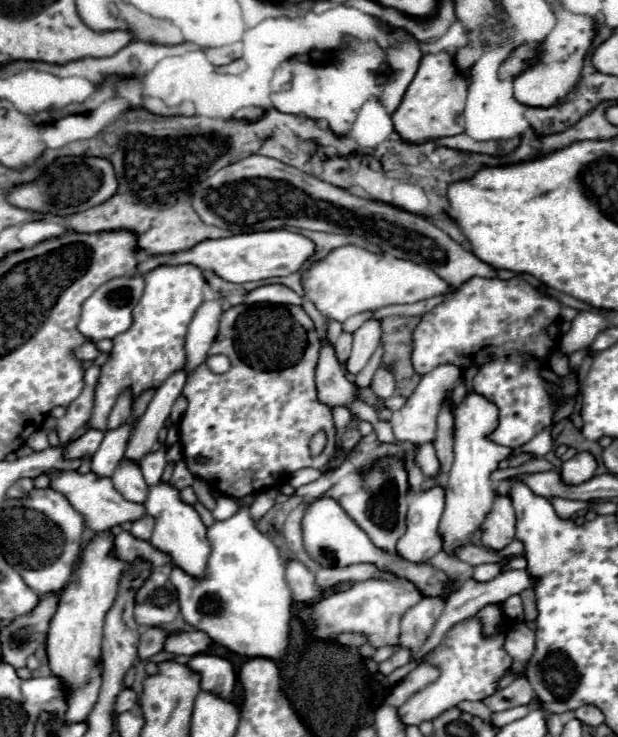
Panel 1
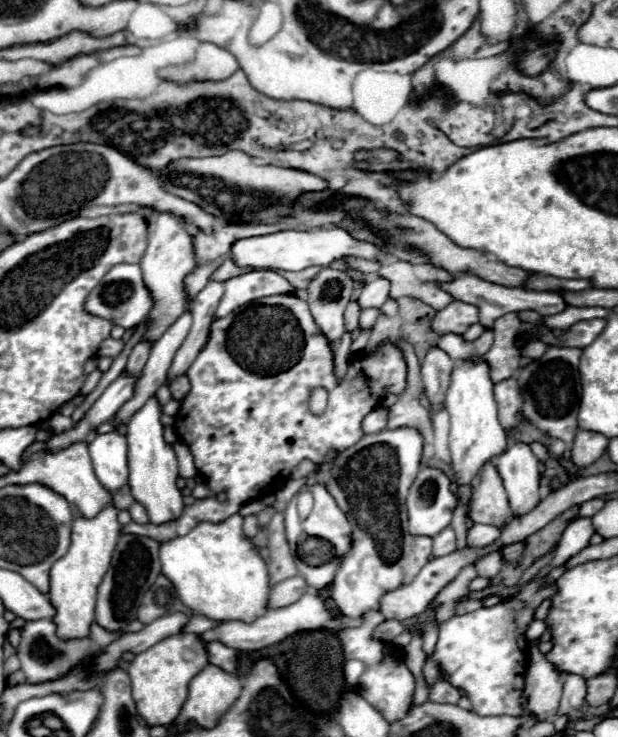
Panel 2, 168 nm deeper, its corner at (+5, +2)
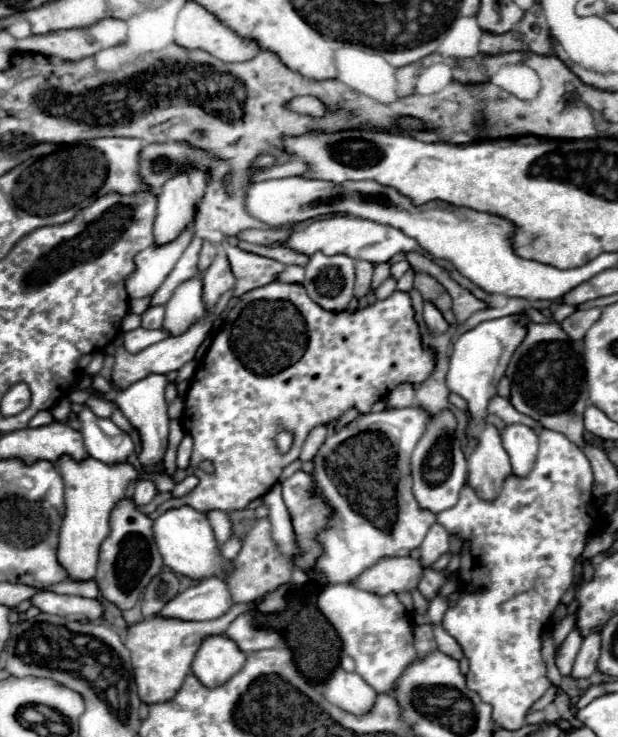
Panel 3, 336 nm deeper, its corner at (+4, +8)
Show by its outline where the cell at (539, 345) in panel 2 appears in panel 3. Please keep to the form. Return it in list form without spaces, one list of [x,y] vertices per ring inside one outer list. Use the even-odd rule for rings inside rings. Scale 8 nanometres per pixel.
[[[588,308],[588,310],[576,310],[572,316],[568,316],[562,322],[562,328],[568,332],[568,336],[572,340],[580,340],[584,338],[586,330],[600,318],[602,310],[600,308]]]

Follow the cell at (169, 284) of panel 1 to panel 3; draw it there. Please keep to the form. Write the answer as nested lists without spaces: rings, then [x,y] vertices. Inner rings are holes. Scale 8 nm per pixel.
[[[184,164],[176,176],[166,180],[166,184],[162,186],[162,190],[158,194],[158,216],[154,222],[156,244],[172,242],[188,224],[192,224],[194,210],[204,194],[204,188],[206,188],[206,172],[196,168],[194,164]]]

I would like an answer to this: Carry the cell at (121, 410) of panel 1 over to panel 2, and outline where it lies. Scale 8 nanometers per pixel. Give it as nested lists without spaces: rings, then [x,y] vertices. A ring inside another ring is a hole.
[[[137,342],[137,346],[133,348],[133,352],[129,356],[129,362],[127,362],[125,370],[129,370],[129,374],[141,374],[143,366],[149,358],[149,350],[151,350],[149,342]]]

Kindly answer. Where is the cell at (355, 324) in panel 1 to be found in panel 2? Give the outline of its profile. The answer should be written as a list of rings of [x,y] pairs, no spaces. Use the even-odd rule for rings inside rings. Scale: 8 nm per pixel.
[[[379,278],[379,280],[373,280],[369,282],[361,296],[357,298],[357,304],[361,310],[367,310],[367,308],[381,308],[385,304],[385,300],[389,298],[389,282]]]

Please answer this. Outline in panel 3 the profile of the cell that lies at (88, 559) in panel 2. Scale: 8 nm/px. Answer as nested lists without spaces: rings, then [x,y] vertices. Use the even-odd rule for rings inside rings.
[[[64,454],[56,460],[56,464],[64,480],[64,498],[66,498],[66,514],[60,528],[58,560],[70,572],[70,578],[74,580],[94,578],[100,544],[110,532],[110,526],[108,526],[110,512],[116,506],[116,502],[124,496],[132,480],[149,479],[155,483],[159,492],[170,492],[176,485],[173,478],[166,474],[141,472],[128,462],[102,464],[100,460],[94,460],[92,456],[74,460],[72,456]]]

